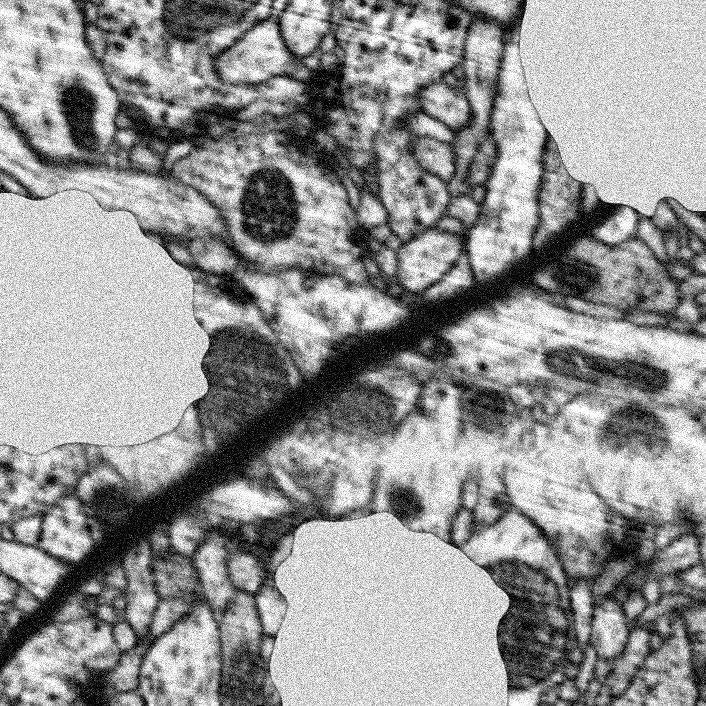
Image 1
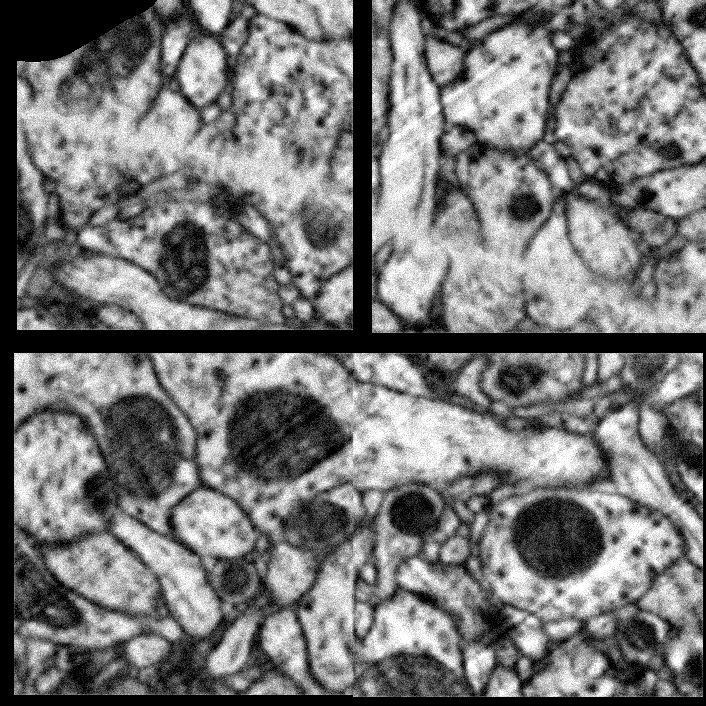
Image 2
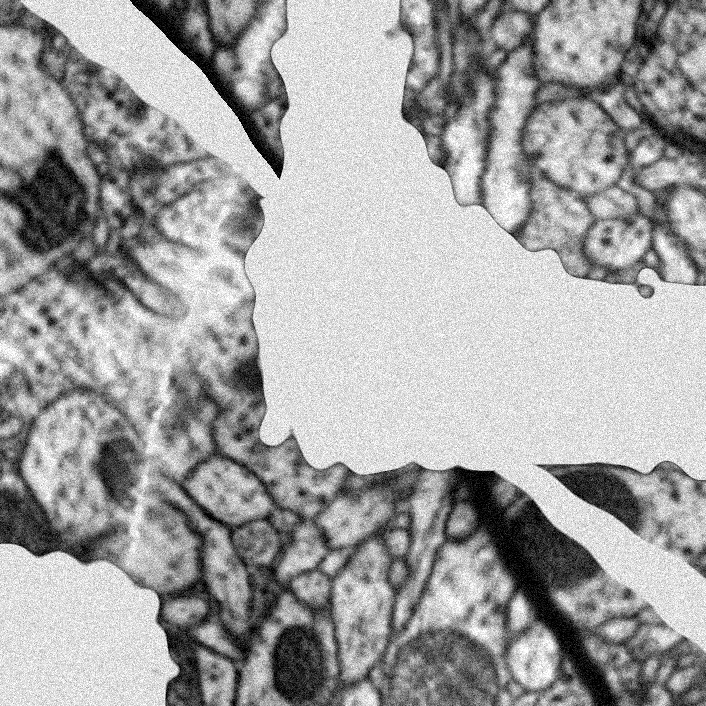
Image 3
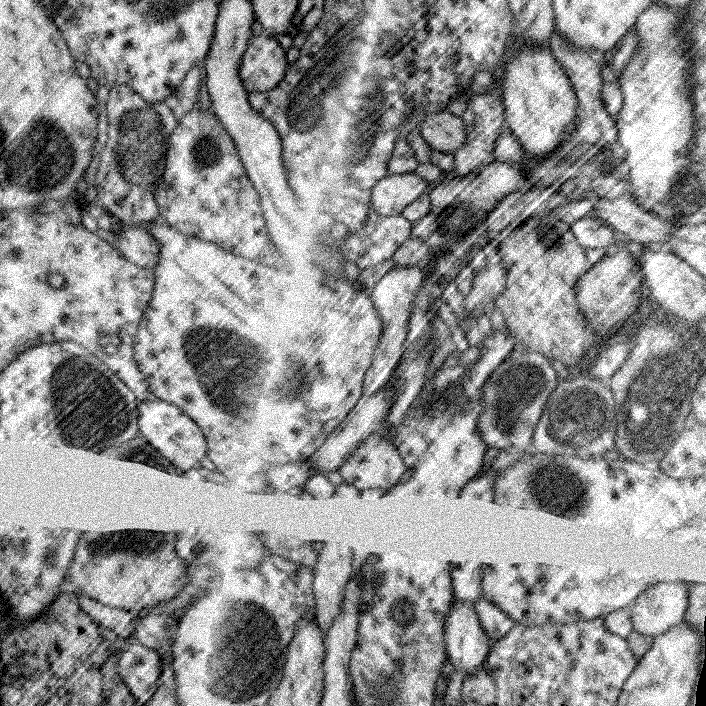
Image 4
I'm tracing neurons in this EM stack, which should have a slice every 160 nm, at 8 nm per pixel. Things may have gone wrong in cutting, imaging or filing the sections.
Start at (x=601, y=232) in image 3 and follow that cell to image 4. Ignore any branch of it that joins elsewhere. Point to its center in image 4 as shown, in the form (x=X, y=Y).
(x=590, y=233)

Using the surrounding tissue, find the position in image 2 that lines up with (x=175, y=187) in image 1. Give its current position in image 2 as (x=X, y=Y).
(x=88, y=251)

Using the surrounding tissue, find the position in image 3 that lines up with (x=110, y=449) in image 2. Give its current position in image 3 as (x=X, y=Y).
(x=138, y=423)

